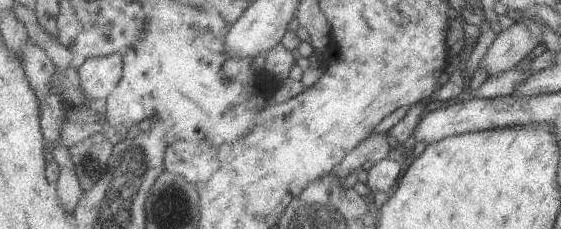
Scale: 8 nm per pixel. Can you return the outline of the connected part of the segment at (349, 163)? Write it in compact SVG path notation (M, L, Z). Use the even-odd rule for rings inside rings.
M388 132L374 133L368 139L364 139L358 147L349 151L344 161L334 169L332 174L338 175L338 177L348 177L350 173L360 169L368 161L387 160L390 151L394 151L396 148L394 139L392 139Z

